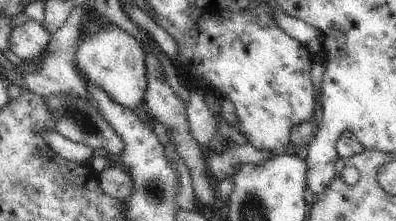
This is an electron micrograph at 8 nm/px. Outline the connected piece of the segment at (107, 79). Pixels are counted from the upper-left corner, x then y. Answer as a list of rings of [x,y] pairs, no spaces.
[[[104,25],[97,33],[83,38],[76,50],[76,66],[82,76],[93,86],[102,88],[120,106],[133,110],[143,102],[148,87],[146,60],[140,43],[117,25]]]

